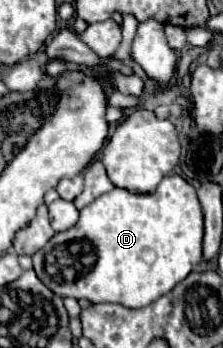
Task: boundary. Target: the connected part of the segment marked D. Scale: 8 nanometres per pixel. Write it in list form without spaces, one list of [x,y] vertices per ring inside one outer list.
[[[168,174],[162,178],[162,182],[158,184],[158,188],[152,192],[152,194],[134,194],[126,188],[114,188],[102,196],[98,196],[92,204],[88,204],[86,208],[80,210],[80,218],[78,222],[64,230],[64,232],[58,232],[52,240],[48,240],[48,244],[44,246],[44,260],[42,260],[42,250],[38,250],[32,260],[34,260],[34,272],[38,274],[38,278],[42,280],[44,286],[48,286],[54,294],[58,296],[72,296],[72,298],[86,298],[90,302],[114,302],[114,304],[122,304],[126,308],[144,308],[152,302],[156,302],[160,296],[168,294],[180,280],[184,280],[202,260],[202,238],[204,238],[204,212],[202,212],[202,206],[200,206],[200,200],[196,196],[196,190],[192,184],[188,184],[182,176],[178,174]]]

